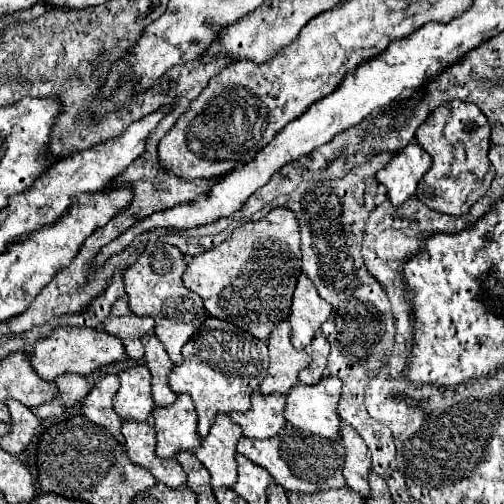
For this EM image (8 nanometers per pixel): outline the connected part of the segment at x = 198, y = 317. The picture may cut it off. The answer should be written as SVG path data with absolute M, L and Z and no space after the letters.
M149 242L147 248L141 252L139 260L125 270L125 290L129 294L129 306L137 316L153 316L155 318L155 336L165 346L169 358L175 364L183 364L181 348L191 340L193 332L201 328L201 324L209 318L209 312L203 306L201 296L185 288L183 272L187 264L179 248L167 242Z

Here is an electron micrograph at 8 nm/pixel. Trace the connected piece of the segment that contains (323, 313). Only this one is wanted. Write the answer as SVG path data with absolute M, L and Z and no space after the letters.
M301 274L295 294L293 294L293 304L291 304L291 314L289 314L289 324L291 324L291 342L297 350L307 348L313 338L319 334L321 324L331 316L331 304L325 302L313 282Z

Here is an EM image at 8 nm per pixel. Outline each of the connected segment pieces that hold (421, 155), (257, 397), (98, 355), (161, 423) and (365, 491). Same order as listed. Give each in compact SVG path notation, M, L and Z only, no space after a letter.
M411 142L405 150L391 158L391 164L377 172L377 180L387 186L387 194L393 206L399 208L415 194L417 184L431 168L431 162L431 156L417 142Z
M253 392L251 396L251 410L241 414L229 414L235 424L241 426L243 436L247 438L273 438L281 428L285 428L285 394L269 394L263 396L261 392Z
M61 326L55 328L53 334L45 340L39 340L35 344L33 356L31 356L31 364L35 368L35 372L47 380L53 382L57 376L61 374L81 374L81 376L89 376L95 370L121 362L125 358L125 348L121 344L119 338L103 332L103 330L93 330L93 328L71 328L71 326Z
M189 394L177 396L173 406L157 406L153 410L155 432L157 432L157 456L175 458L177 452L195 452L201 446L197 434L195 404Z
M341 426L341 438L343 438L345 452L347 452L343 476L347 480L347 486L365 498L369 496L369 480L367 480L371 472L369 450L365 448L365 442L351 426Z

